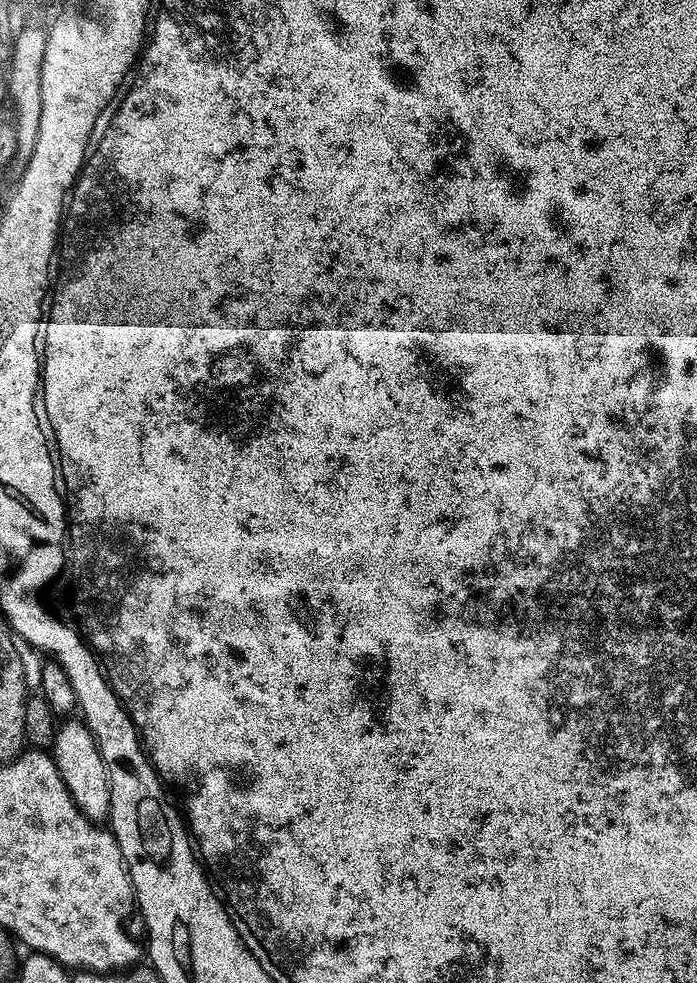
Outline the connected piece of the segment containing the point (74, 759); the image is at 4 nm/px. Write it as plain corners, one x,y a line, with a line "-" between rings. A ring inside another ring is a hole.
68,718
57,727
56,741
52,744
50,755
58,766
58,774
62,774
62,782
66,782
66,790
70,790
70,798
74,798
81,816
93,822
107,821
112,810
110,778
94,734
83,719

